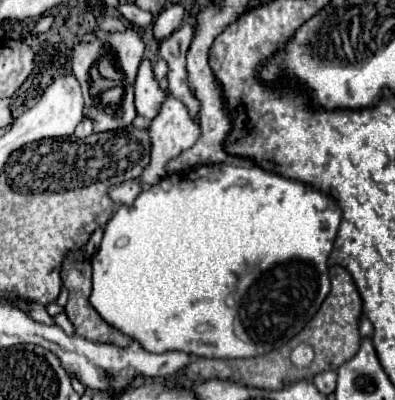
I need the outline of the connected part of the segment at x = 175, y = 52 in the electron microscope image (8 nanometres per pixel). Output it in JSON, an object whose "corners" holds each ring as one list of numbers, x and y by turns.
{"corners":[[182,24,178,30,174,30,168,38,160,42,160,58,168,62,168,92,180,98,188,106,190,116,196,120,200,104,194,98,194,92,186,84,186,50,192,38,194,38,194,28,190,24]]}

